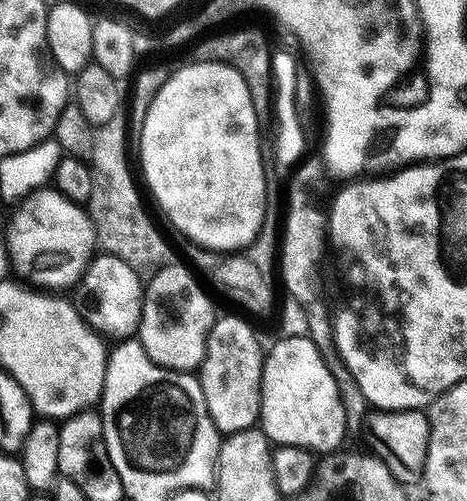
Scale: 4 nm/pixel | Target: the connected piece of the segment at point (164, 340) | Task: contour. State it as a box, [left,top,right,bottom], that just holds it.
[137,264,217,372]

